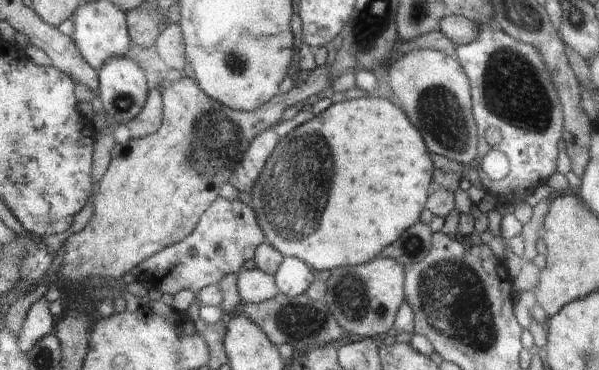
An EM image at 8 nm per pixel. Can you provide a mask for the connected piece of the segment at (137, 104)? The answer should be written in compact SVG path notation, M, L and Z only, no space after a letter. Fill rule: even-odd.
M124 56L112 58L100 71L100 96L106 112L119 124L133 120L148 96L146 73Z

